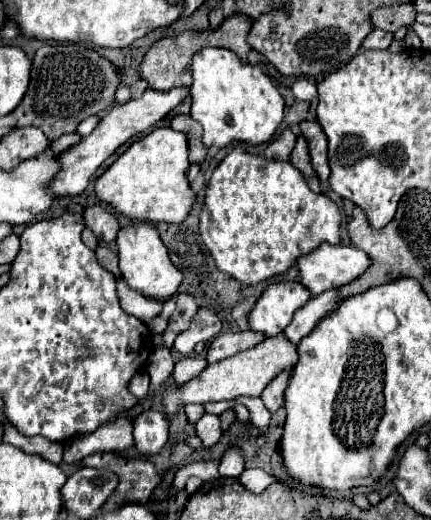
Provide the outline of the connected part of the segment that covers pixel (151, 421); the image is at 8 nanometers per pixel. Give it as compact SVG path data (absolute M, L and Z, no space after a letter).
M143 411L133 423L135 447L143 455L155 455L167 443L169 419L161 411Z

